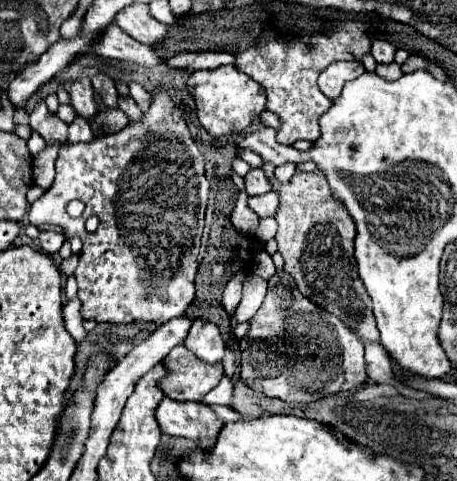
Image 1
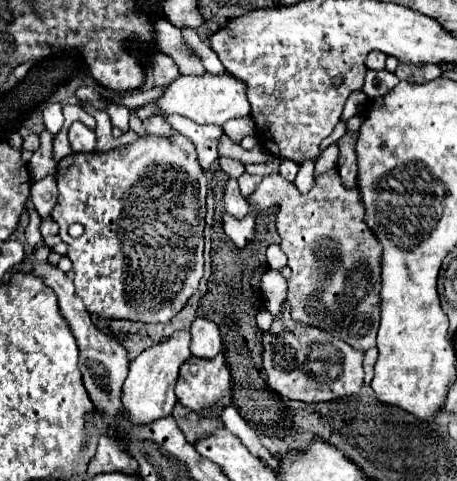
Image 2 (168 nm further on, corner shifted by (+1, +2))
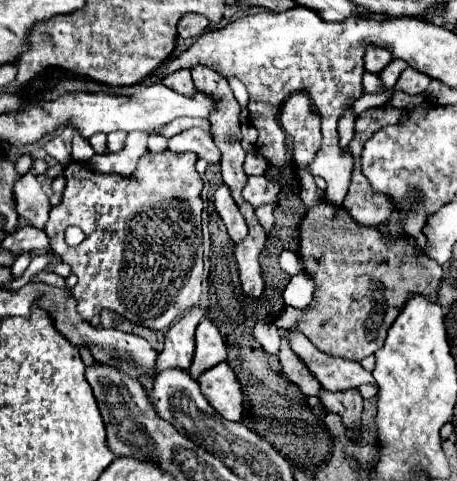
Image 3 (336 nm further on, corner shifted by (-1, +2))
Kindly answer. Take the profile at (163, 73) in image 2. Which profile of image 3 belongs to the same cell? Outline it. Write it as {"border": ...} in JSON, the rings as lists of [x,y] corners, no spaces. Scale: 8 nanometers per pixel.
{"border":[[[176,70],[168,76],[164,76],[162,80],[164,86],[170,86],[172,90],[180,92],[180,94],[188,94],[188,92],[194,92],[194,84],[192,84],[192,76],[190,76],[190,70]]]}

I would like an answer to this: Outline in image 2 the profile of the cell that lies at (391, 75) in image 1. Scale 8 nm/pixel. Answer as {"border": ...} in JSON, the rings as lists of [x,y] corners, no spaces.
{"border":[[[368,70],[368,72],[366,72],[364,94],[366,94],[370,100],[382,98],[382,96],[386,96],[398,82],[400,82],[400,80],[398,80],[394,74],[386,72],[386,70],[380,70],[380,72]]]}

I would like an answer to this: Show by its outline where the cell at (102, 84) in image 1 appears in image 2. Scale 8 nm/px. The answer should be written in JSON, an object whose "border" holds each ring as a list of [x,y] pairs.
{"border":[[[108,104],[108,114],[110,114],[110,120],[112,120],[112,126],[120,128],[122,132],[128,132],[128,118],[130,118],[130,112],[128,112],[126,106]]]}

